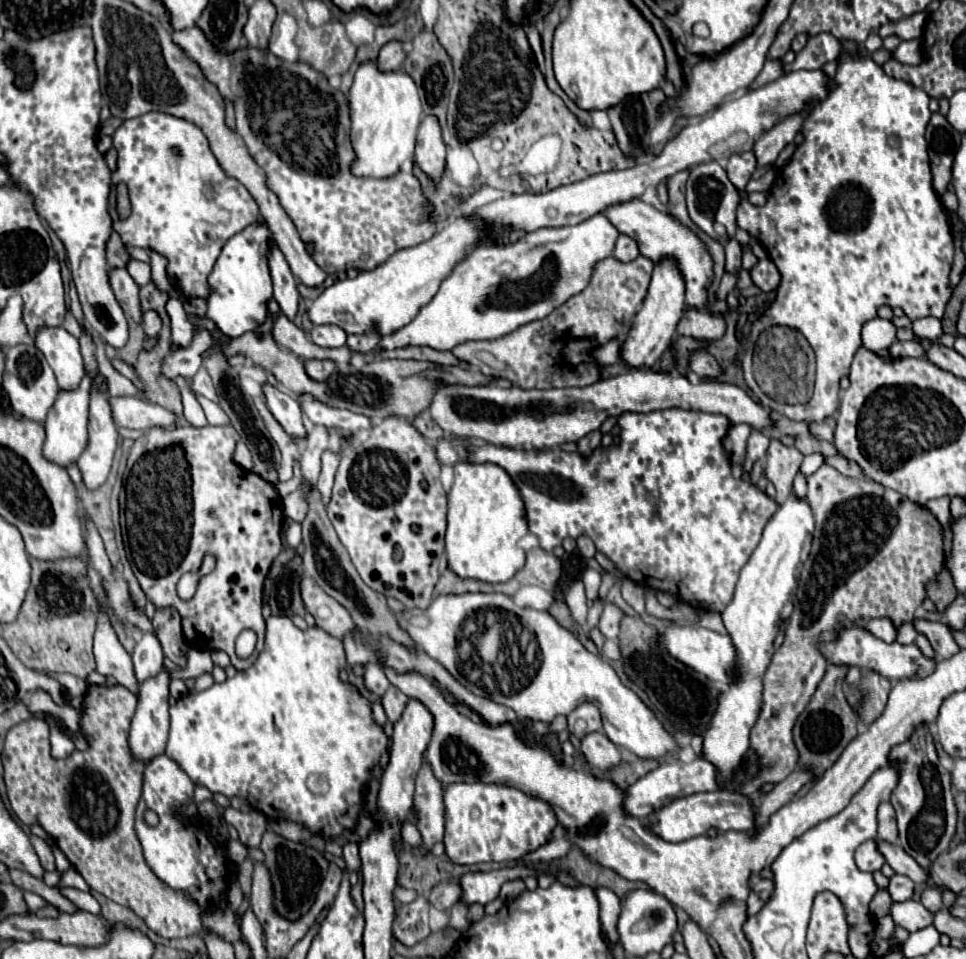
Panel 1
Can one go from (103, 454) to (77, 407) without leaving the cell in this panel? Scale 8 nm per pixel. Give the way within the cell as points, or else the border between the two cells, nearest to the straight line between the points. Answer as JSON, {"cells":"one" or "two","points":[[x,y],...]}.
{"cells":"two","points":[[77,462],[78,458],[80,457],[80,454],[82,454],[87,444],[89,403],[93,381]]}

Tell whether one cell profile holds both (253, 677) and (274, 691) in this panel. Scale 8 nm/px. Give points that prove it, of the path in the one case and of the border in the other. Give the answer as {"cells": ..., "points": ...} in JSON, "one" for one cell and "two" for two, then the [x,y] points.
{"cells":"one","points":[[265,680]]}

